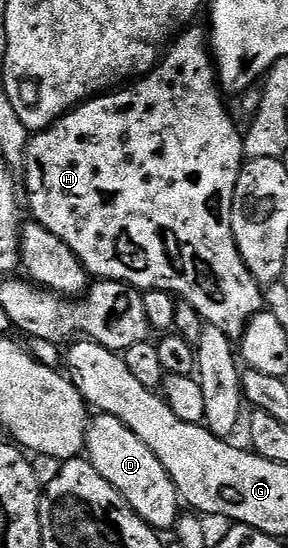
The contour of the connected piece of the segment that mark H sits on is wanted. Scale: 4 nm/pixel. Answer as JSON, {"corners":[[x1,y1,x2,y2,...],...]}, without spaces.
{"corners":[[189,27,179,34,168,46,160,64,152,72,144,74,127,87,120,87,115,91,80,102,75,109,55,121,48,129,39,130,28,142,22,173,25,183,28,184,28,205,36,216,33,217,35,224,46,227,50,235,58,235,58,239,62,239,62,243,66,243,66,247,74,251,74,255,83,263,84,270,89,275,106,281,120,281,141,291,160,290,171,293,181,301,188,301,204,323,222,331,236,343,243,337,250,319,265,308,266,297,260,284,250,275,236,246,232,230,234,191,238,187,240,172,243,171,246,160,244,133,236,126,235,119,228,114,228,109,224,106,226,97,216,75,214,58,210,52,209,34,196,28]]}

